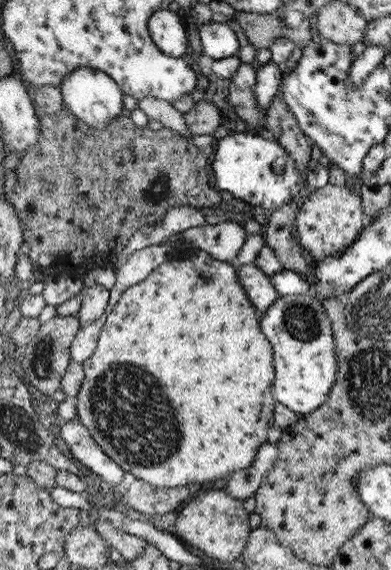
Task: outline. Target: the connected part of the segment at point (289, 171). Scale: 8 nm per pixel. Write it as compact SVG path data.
M236 133L236 135L228 135L219 141L216 152L212 166L218 187L222 191L230 192L245 206L254 206L261 212L269 214L281 209L284 205L289 205L289 201L299 201L300 206L313 191L308 185L304 185L304 181L299 178L297 173L295 162L277 141L268 141L268 139L264 139L260 135L252 135L252 133Z

